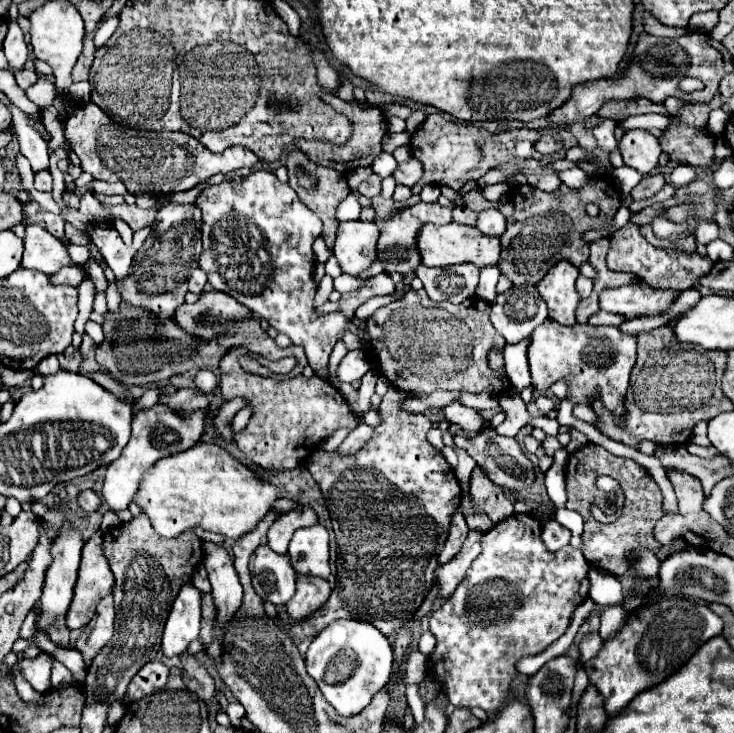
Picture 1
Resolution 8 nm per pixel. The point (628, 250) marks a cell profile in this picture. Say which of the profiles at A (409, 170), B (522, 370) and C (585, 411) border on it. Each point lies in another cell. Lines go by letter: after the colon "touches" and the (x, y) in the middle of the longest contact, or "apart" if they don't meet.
A: apart
B: apart
C: apart

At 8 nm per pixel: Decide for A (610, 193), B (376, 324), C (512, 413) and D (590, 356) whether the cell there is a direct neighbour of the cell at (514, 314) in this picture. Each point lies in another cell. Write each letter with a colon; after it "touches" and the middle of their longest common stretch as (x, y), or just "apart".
A: touches (525, 284)
B: touches (496, 329)
C: apart
D: touches (537, 326)

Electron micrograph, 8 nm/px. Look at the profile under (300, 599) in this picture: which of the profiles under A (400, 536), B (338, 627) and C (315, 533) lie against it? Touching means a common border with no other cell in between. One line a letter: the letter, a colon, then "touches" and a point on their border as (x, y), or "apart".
A: touches (317, 608)
B: apart
C: touches (313, 575)

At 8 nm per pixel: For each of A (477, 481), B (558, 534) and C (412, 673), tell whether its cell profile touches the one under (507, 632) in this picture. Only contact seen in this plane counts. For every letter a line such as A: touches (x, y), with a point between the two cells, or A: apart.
A: touches (505, 518)
B: touches (544, 543)
C: touches (427, 666)

